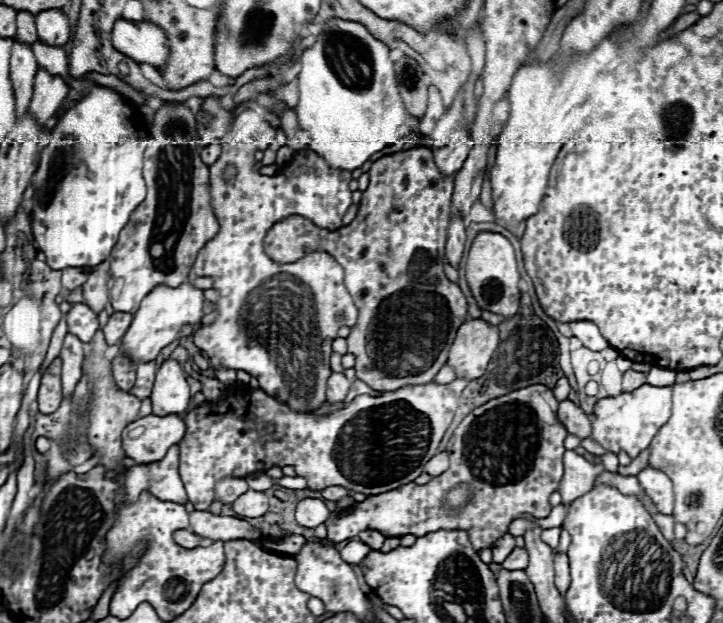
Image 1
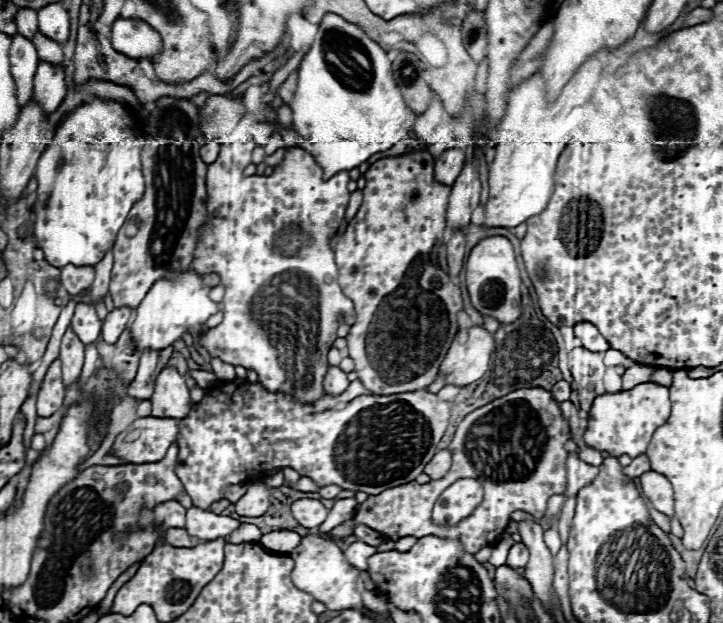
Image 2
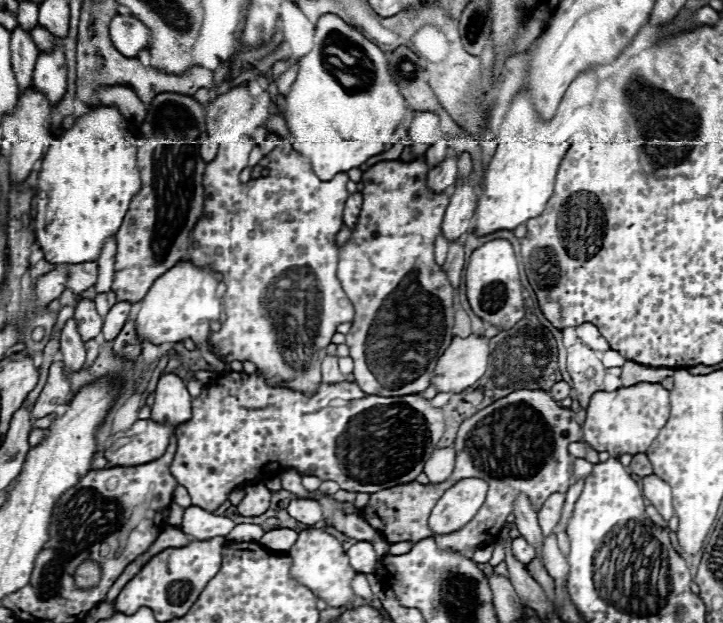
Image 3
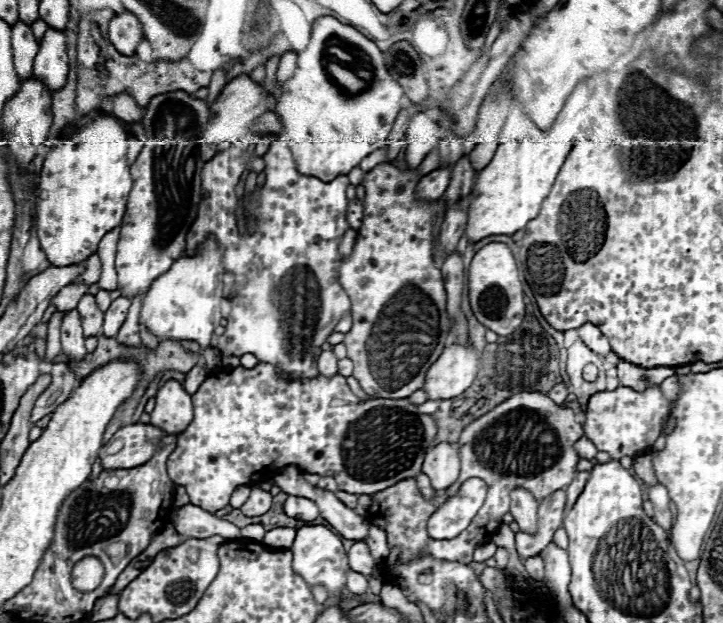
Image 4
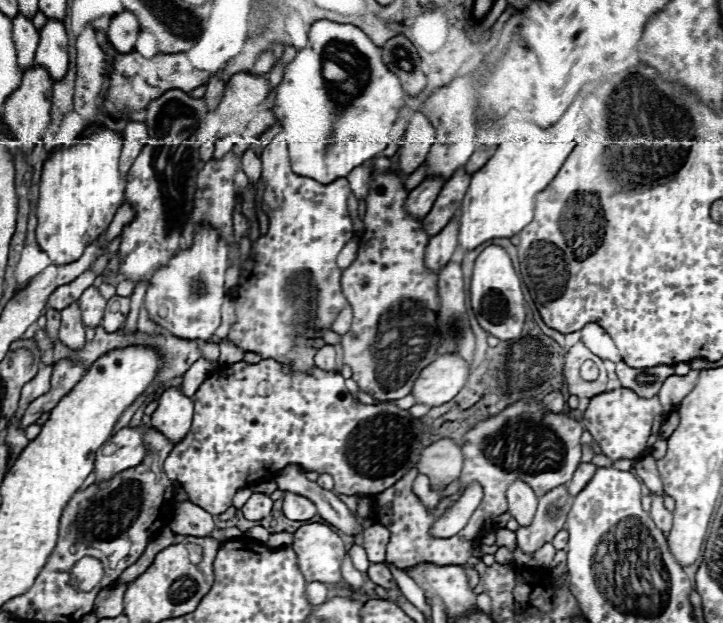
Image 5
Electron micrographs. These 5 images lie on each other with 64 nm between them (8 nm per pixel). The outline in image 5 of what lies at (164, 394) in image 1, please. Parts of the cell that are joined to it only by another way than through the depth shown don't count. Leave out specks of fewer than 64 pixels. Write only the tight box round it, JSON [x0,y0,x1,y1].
[152,388,192,444]

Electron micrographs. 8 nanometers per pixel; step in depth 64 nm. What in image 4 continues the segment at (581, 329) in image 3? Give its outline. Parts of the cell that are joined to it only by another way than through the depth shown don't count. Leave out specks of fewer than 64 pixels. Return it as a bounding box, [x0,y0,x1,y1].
[578,324,612,356]

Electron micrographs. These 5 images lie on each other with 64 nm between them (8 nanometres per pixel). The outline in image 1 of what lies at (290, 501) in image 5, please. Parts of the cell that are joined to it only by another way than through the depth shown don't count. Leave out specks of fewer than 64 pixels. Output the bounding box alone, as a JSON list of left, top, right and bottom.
[296,498,330,528]

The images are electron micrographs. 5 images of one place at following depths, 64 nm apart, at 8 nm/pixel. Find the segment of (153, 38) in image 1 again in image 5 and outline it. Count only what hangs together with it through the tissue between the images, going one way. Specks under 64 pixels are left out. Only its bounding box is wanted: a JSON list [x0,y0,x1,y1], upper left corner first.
[108,12,140,54]

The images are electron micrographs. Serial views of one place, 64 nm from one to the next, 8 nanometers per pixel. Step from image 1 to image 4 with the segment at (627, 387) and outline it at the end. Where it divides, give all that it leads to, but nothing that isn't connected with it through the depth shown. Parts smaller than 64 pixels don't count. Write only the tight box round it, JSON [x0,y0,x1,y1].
[616,362,676,392]

